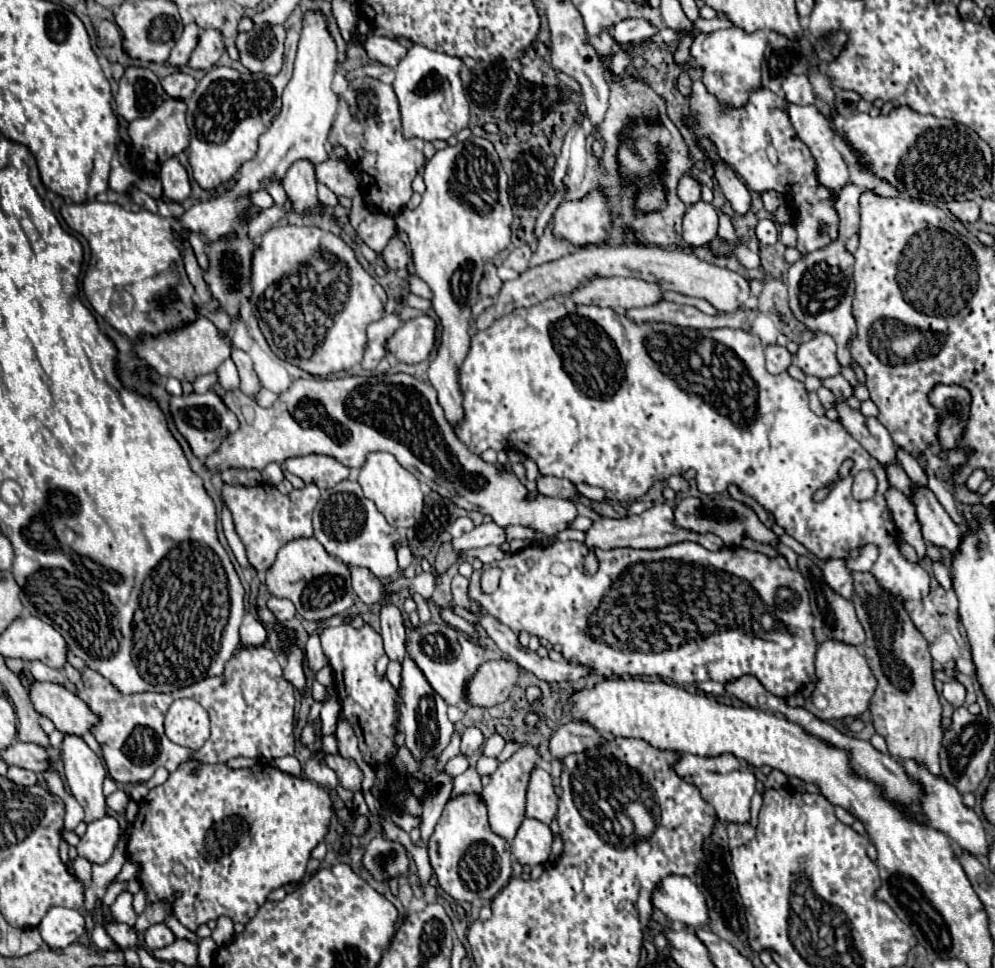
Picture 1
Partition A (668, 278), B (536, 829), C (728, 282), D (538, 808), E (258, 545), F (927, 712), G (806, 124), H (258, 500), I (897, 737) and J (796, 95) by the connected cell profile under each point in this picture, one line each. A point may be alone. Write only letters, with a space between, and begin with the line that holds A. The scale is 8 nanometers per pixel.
A C
B
D
E H
F I
G
J

